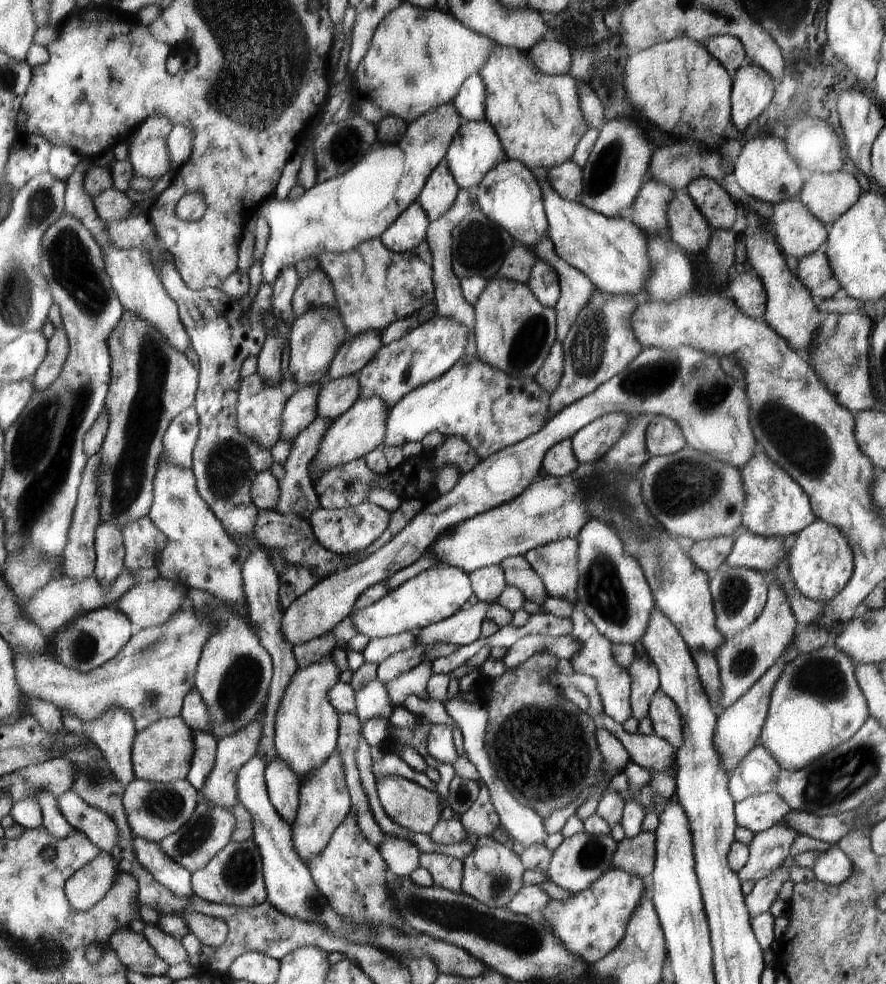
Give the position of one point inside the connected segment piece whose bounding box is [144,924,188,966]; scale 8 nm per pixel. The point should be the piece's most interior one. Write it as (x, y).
(171, 949)

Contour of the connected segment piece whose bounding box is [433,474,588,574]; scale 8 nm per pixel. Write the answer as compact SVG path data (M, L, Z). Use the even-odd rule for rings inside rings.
M572 474L560 478L540 476L529 485L529 489L523 493L522 497L514 499L502 507L484 512L482 515L474 516L473 519L466 520L454 527L450 534L438 539L433 544L436 558L440 562L444 562L442 565L456 566L456 568L464 570L466 574L470 574L484 566L500 565L502 560L508 556L524 557L526 552L532 548L542 547L554 541L577 539L582 528L586 526L588 516L586 516L582 498L576 496L576 492L578 492L576 484L578 484L578 478L574 478Z

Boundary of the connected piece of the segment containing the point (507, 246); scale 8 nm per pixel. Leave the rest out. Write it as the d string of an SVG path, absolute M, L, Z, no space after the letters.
M482 210L468 212L453 231L453 272L462 280L470 277L492 279L502 266L507 253L516 245L515 240Z

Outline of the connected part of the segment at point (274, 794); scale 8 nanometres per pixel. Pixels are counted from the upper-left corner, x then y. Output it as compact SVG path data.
M278 757L265 767L265 786L269 800L286 824L292 824L296 819L301 784L300 776L290 768L290 764Z

